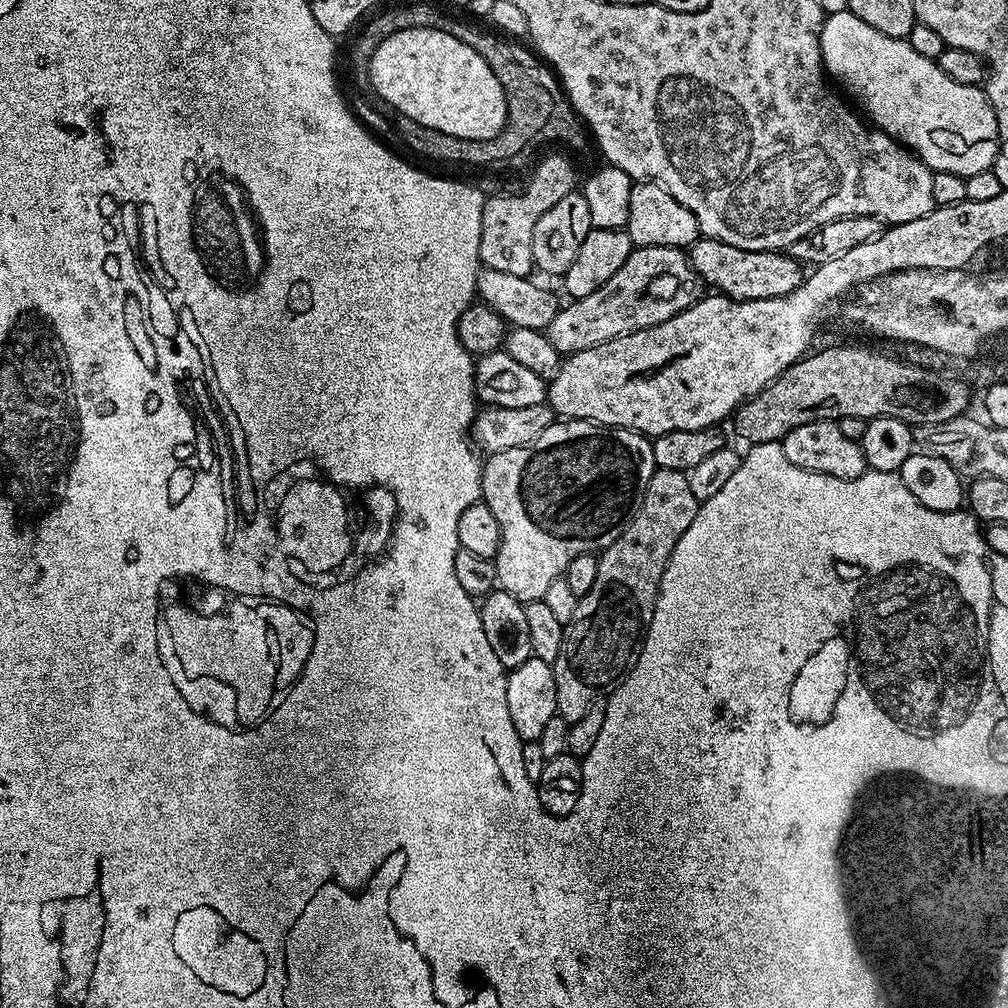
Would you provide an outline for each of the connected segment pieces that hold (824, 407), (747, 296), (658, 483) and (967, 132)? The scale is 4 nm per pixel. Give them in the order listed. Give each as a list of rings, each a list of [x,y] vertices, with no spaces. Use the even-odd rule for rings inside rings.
[[[824,348],[815,352],[790,365],[774,382],[736,409],[736,432],[749,445],[780,442],[790,430],[806,426],[806,422],[839,422],[844,416],[867,421],[876,416],[889,416],[923,426],[941,424],[969,411],[969,386],[939,371],[931,372],[920,364],[872,348]]]
[[[697,238],[687,249],[692,268],[700,275],[701,281],[708,284],[709,289],[731,298],[731,300],[769,300],[782,298],[794,290],[805,278],[806,268],[799,260],[788,255],[787,251],[759,252],[758,250],[742,250],[738,246],[730,246],[721,240]]]
[[[657,468],[650,478],[650,486],[646,486],[640,510],[630,526],[626,526],[626,530],[618,534],[609,548],[599,553],[598,578],[594,581],[590,594],[577,599],[574,618],[570,618],[570,622],[564,625],[562,650],[558,650],[558,658],[551,664],[556,683],[556,710],[568,724],[578,722],[578,718],[582,718],[582,714],[590,710],[594,701],[611,696],[612,691],[634,670],[638,654],[644,645],[644,636],[654,618],[662,574],[670,558],[674,556],[674,546],[678,546],[686,530],[690,530],[690,522],[694,522],[701,507],[701,501],[694,498],[694,490],[690,490],[686,472]]]
[[[847,10],[830,12],[825,15],[824,25],[820,31],[820,49],[822,50],[822,62],[824,63],[825,73],[831,79],[833,76],[860,103],[861,109],[859,108],[859,111],[880,131],[885,132],[886,135],[892,137],[893,140],[904,145],[909,152],[916,155],[927,168],[931,168],[933,172],[949,172],[950,174],[958,174],[965,178],[991,169],[994,158],[998,154],[998,146],[1000,145],[998,142],[998,118],[994,118],[994,110],[990,106],[988,96],[984,93],[983,87],[962,86],[962,82],[954,82],[954,78],[942,74],[942,70],[936,65],[935,60],[922,58],[922,54],[918,54],[918,50],[914,50],[914,46],[910,46],[907,39],[890,38],[886,34],[882,34],[882,30],[874,30],[874,26],[866,26],[866,22],[862,22],[862,18],[854,18],[854,14]]]

